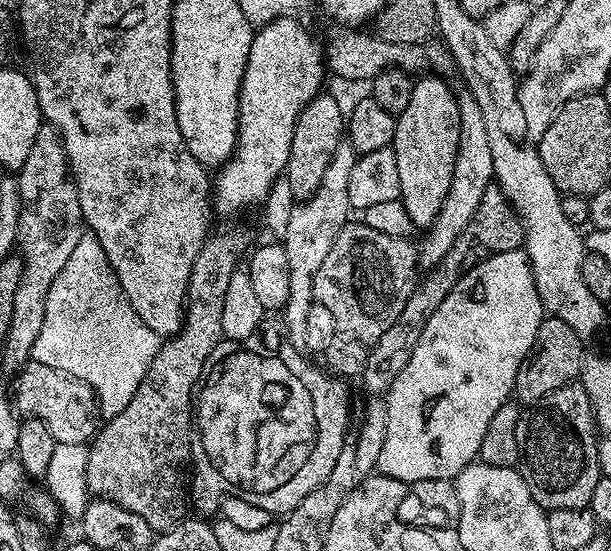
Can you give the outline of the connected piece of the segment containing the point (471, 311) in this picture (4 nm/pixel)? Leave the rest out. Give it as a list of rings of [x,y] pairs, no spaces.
[[[518,250],[488,256],[466,276],[459,278],[455,290],[427,318],[421,340],[407,366],[399,370],[399,378],[384,397],[387,414],[387,438],[379,454],[376,471],[382,476],[399,478],[411,486],[423,478],[453,480],[481,455],[483,434],[499,406],[510,403],[517,387],[521,364],[529,357],[541,321],[547,313],[541,305],[529,257]]]

